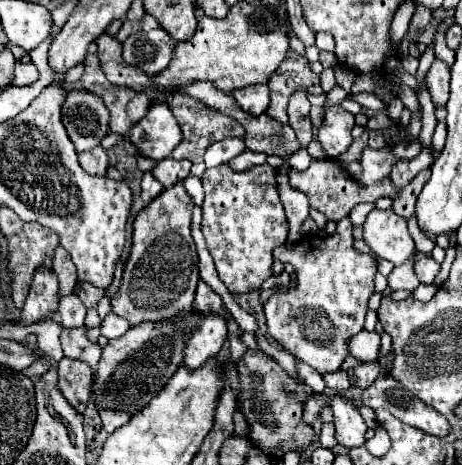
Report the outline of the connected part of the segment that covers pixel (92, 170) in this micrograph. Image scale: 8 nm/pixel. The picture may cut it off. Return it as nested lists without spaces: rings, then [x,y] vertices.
[[[101,146],[87,150],[87,152],[79,152],[77,156],[79,156],[79,164],[85,172],[89,172],[93,176],[105,176],[109,162],[107,162],[107,154]]]

